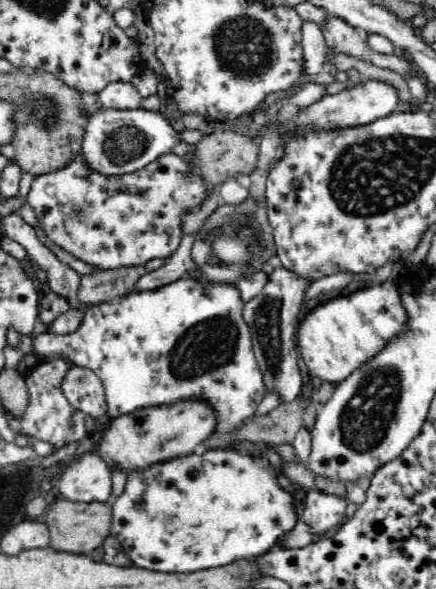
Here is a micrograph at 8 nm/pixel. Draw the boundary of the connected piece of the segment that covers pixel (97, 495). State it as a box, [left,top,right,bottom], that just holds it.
[57,451,113,503]

